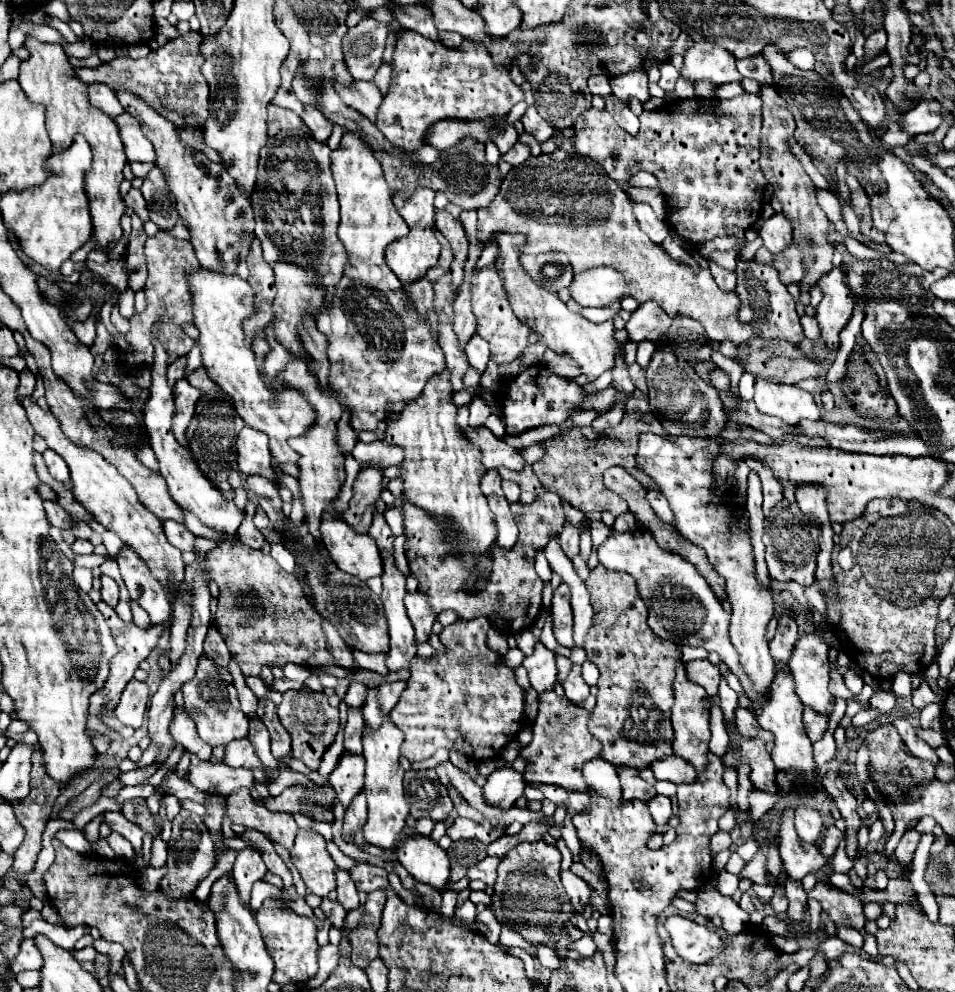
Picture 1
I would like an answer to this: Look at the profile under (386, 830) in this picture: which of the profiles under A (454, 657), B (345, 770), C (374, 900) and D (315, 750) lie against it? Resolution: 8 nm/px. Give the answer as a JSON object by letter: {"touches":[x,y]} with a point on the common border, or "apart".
{"A":{"touches":[400,729]},"B":{"touches":[364,771]},"C":"apart","D":"apart"}

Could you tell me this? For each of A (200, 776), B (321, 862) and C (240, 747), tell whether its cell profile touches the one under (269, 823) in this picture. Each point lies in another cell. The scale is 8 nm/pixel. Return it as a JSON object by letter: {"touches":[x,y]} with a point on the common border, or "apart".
{"A":{"touches":[237,790]},"B":{"touches":[294,839]},"C":"apart"}

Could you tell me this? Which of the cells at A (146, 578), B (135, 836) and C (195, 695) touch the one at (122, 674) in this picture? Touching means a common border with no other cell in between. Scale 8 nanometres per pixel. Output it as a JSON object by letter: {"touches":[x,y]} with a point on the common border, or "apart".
{"A":{"touches":[161,623]},"B":"apart","C":"apart"}

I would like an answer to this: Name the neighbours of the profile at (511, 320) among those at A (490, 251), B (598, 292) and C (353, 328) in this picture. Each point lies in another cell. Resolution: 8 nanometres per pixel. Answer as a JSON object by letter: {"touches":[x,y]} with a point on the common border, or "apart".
{"A":{"touches":[485,266]},"B":"apart","C":"apart"}

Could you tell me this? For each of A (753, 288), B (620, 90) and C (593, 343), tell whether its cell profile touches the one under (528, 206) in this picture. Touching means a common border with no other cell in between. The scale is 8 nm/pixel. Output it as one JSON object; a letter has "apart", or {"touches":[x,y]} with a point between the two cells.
{"A":{"touches":[738,316]},"B":"apart","C":{"touches":[513,233]}}

